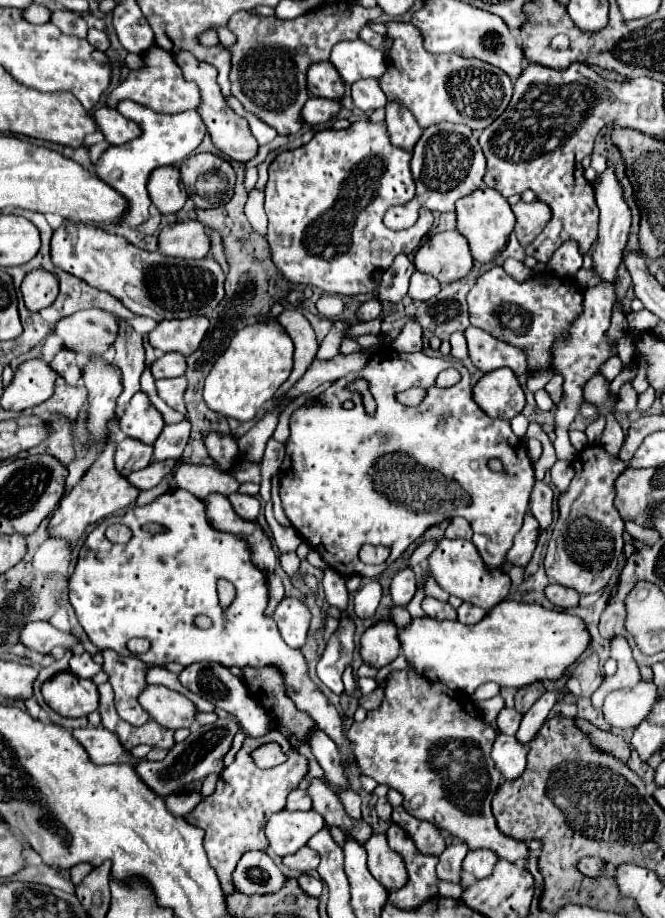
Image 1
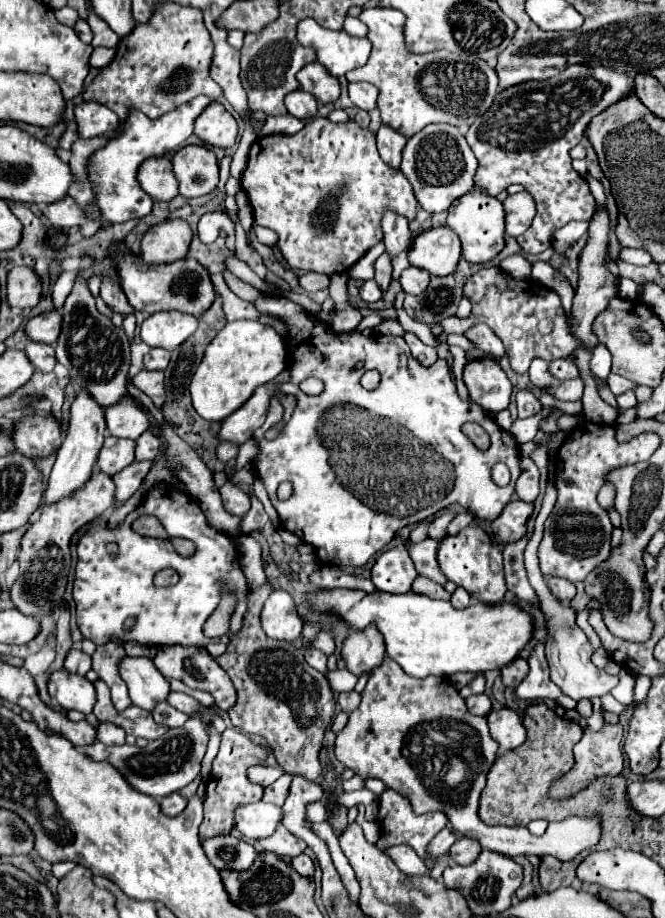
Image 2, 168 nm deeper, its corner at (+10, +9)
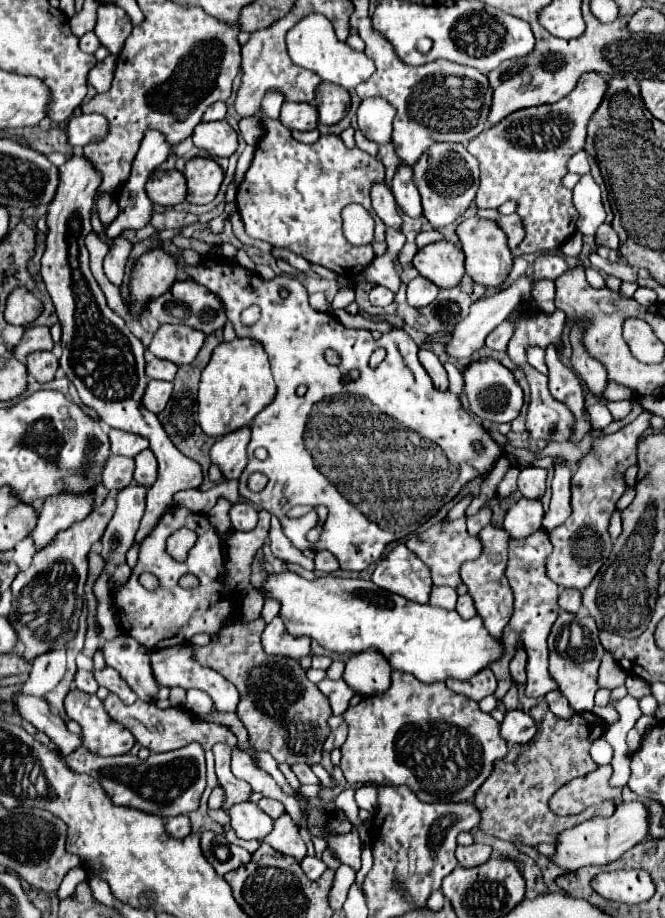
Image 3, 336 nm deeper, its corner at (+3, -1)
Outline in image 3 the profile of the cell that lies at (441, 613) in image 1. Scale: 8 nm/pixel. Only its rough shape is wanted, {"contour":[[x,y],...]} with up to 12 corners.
{"contour":[[432,587],[428,603],[454,609],[458,595],[452,587]]}

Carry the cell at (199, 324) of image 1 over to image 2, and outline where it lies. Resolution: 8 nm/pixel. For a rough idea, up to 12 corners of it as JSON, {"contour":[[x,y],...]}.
{"contour":[[161,311],[141,325],[149,347],[177,349],[197,329],[199,319]]}

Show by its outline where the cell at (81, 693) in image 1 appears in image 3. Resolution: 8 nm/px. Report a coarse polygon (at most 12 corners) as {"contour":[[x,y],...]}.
{"contour":[[72,689],[64,707],[84,745],[130,753],[134,735],[110,719],[96,695]]}

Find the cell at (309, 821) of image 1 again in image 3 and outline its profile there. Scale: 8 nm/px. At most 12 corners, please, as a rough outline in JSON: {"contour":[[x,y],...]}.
{"contour":[[254,803],[230,809],[240,839],[262,841],[272,819]]}

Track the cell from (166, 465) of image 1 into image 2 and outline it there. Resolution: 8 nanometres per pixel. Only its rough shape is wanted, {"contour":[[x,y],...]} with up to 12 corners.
{"contour":[[135,461],[113,477],[115,507],[143,483],[151,461]]}

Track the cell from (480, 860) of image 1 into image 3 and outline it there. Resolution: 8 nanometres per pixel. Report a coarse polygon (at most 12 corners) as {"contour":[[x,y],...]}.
{"contour":[[488,845],[456,849],[462,867],[478,867],[490,859]]}

